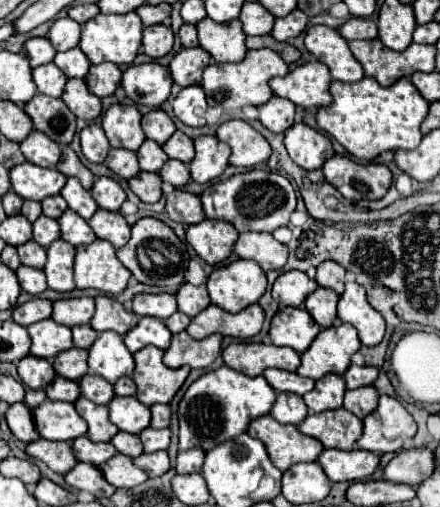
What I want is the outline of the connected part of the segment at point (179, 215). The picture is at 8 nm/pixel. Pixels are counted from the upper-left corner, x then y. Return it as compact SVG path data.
M176 189L166 197L166 211L168 217L182 225L194 225L204 221L204 211L198 195L192 195L188 191Z

